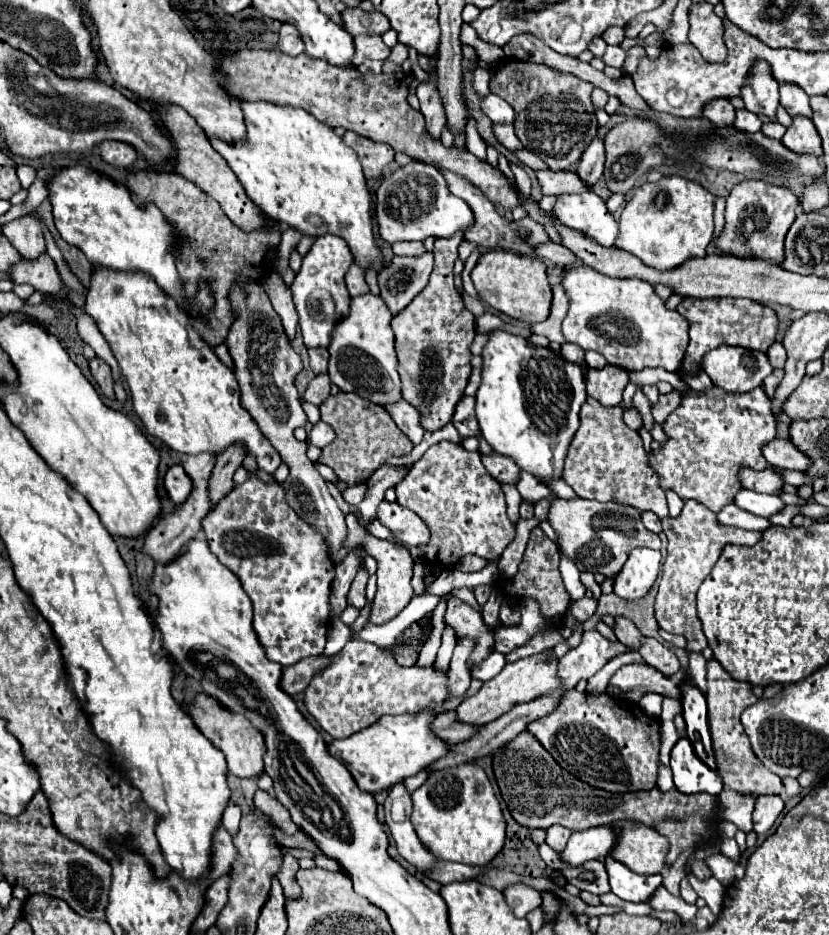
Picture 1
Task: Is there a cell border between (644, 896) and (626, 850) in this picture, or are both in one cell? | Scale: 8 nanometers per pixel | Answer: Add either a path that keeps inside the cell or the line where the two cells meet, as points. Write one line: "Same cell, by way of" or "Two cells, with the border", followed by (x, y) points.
Two cells, with the border (611, 855), (616, 860), (619, 860), (620, 862), (623, 862), (626, 866), (628, 866), (628, 868), (630, 868), (632, 872), (647, 875), (662, 874)

